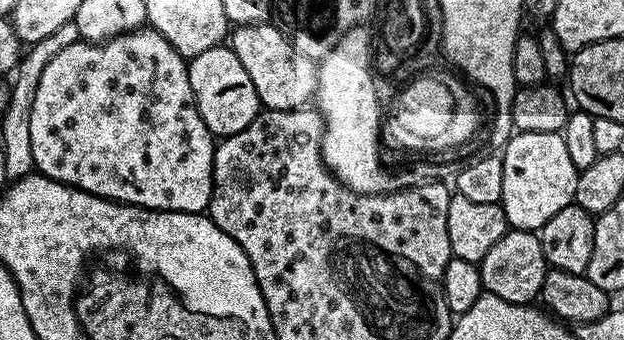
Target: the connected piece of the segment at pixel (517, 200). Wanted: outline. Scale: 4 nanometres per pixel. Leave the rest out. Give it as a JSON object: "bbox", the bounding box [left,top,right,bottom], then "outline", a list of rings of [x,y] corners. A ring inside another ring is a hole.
{"bbox":[500,131,579,233],"outline":[[[519,131],[506,140],[500,154],[504,161],[504,193],[501,204],[506,222],[513,230],[537,233],[546,224],[548,217],[556,217],[560,209],[574,202],[579,171],[568,157],[562,133]]]}

